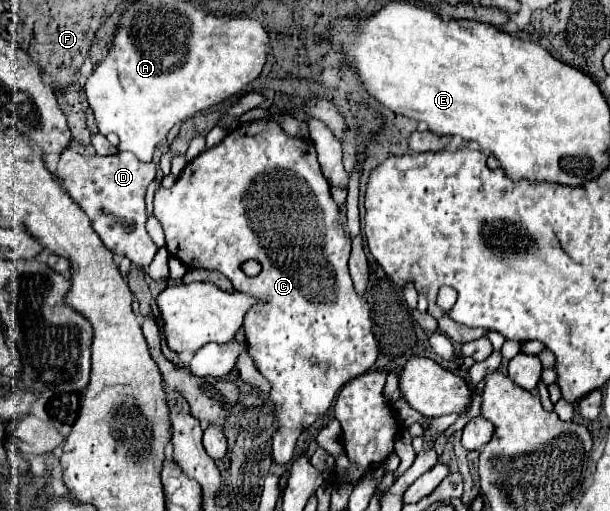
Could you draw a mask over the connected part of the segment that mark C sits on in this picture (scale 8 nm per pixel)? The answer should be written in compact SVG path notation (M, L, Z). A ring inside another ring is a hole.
M256 120L256 122L246 122L240 124L238 128L234 128L218 146L204 150L200 156L196 156L192 162L186 164L186 168L182 170L180 178L176 180L176 184L172 188L160 188L156 190L154 196L154 216L160 220L164 232L166 232L166 248L172 256L176 256L180 262L184 262L186 266L192 268L206 268L206 270L218 270L222 272L236 290L244 292L244 294L252 294L254 298L262 300L258 306L254 306L244 320L244 336L246 336L246 344L248 344L248 354L254 360L256 368L260 370L260 374L270 380L272 384L272 392L270 392L270 402L274 404L274 416L276 416L276 434L272 436L272 444L274 444L274 460L276 464L286 464L292 460L294 456L294 446L296 440L300 436L300 432L304 432L306 428L310 428L320 416L326 414L326 410L330 408L330 404L334 402L334 396L338 394L338 390L348 384L348 380L358 378L360 374L366 374L370 370L370 366L376 362L378 356L378 344L374 340L372 334L372 320L370 320L370 308L366 304L364 298L360 298L354 292L352 286L352 278L348 274L348 256L350 256L350 238L344 232L342 226L342 212L340 206L332 200L330 194L330 184L324 178L320 164L316 160L316 150L314 144L308 138L298 138L298 136L290 136L282 130L282 126L274 120ZM246 260L258 260L262 264L262 272L256 278L248 278L242 272L242 262Z

